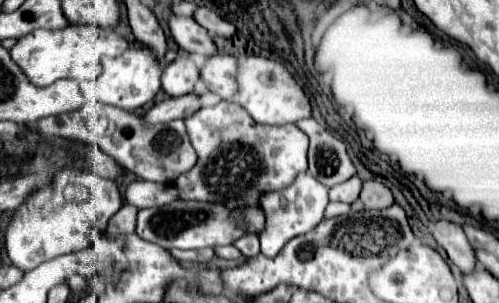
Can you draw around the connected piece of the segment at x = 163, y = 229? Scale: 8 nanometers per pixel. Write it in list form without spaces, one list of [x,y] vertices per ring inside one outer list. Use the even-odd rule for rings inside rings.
[[[174,201],[164,207],[150,207],[138,211],[136,235],[156,243],[164,249],[204,249],[218,245],[232,245],[240,235],[260,235],[264,231],[262,207],[244,207],[244,211],[228,211],[222,203],[196,203],[196,201]]]

